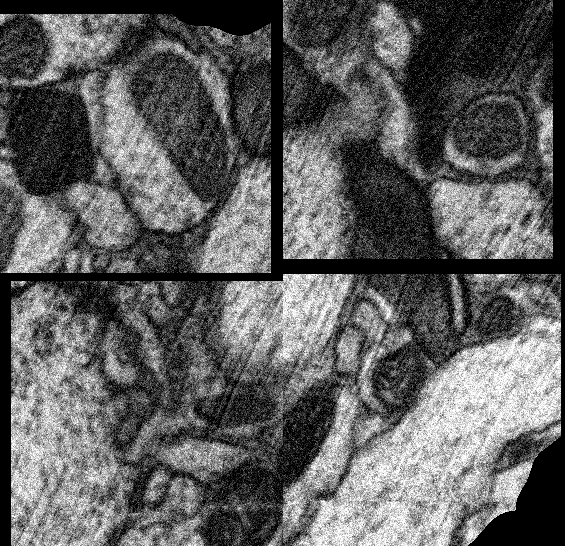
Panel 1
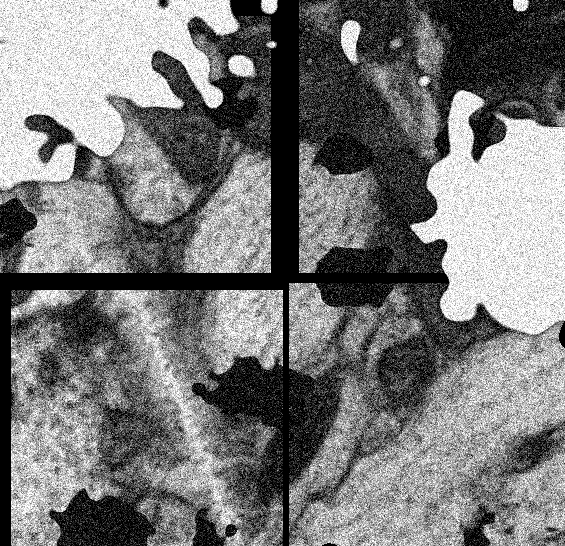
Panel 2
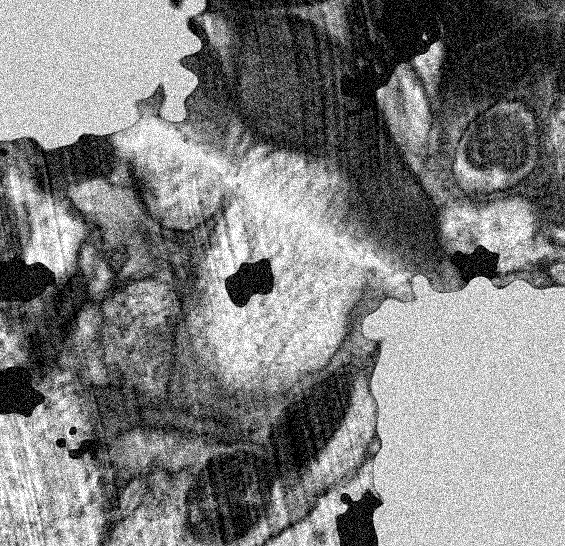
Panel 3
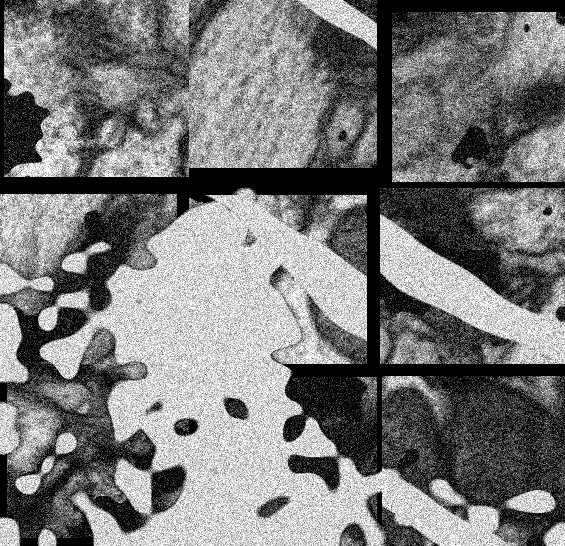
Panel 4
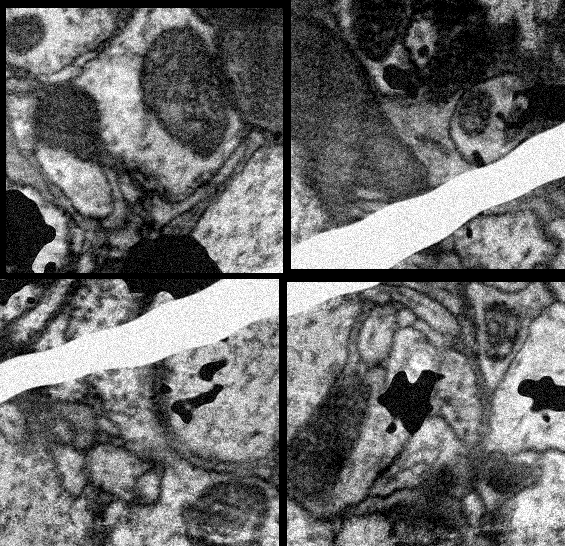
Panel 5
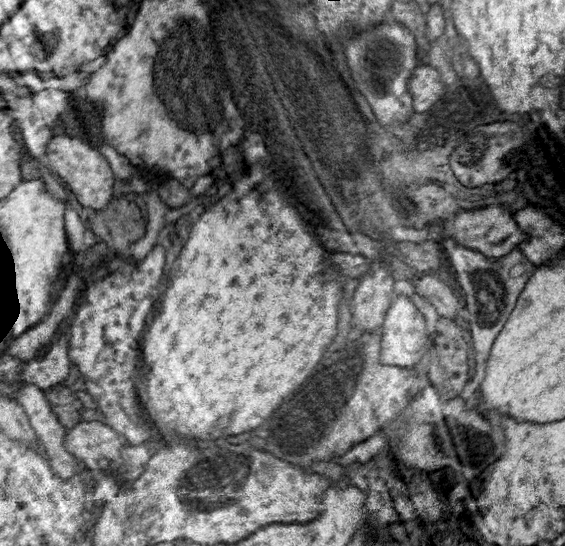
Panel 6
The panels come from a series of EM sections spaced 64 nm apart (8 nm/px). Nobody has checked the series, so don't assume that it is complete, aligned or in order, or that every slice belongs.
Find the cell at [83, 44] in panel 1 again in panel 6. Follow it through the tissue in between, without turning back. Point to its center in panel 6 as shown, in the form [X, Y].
[70, 19]

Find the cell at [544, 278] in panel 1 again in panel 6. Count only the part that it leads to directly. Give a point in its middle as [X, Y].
[492, 230]

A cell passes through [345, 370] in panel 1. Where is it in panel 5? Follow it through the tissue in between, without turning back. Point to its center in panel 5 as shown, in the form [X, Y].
[375, 339]

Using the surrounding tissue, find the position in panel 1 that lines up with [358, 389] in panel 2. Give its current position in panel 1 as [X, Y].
[355, 395]

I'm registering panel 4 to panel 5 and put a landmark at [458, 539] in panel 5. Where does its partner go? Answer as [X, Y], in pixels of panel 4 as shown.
[460, 173]

